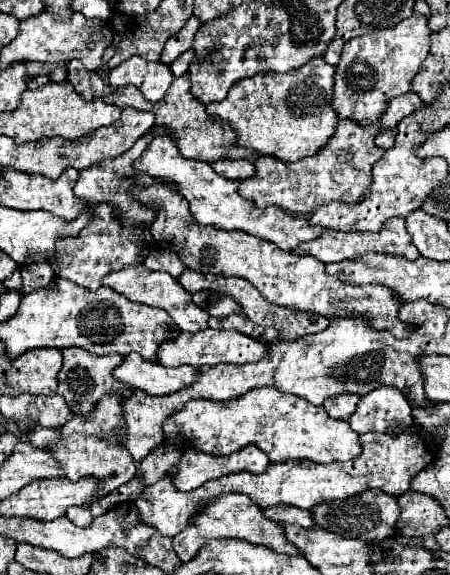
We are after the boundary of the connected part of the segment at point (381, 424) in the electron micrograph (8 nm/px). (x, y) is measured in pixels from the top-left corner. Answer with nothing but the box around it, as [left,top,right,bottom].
[348,385,414,433]

